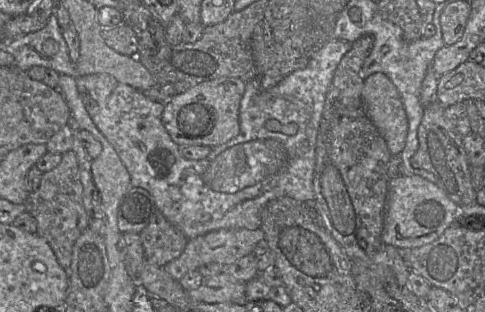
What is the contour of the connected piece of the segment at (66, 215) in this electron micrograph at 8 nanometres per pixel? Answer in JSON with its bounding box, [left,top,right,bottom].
[24,150,89,277]

